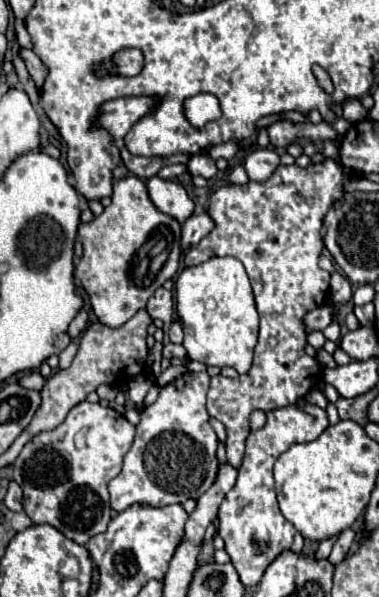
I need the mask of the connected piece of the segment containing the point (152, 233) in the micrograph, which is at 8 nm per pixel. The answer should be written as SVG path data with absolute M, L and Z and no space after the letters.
M136 175L114 181L112 203L100 217L82 223L78 233L84 253L74 275L80 279L94 315L106 327L122 327L138 309L146 307L154 291L166 279L172 279L180 267L180 223L154 207Z

